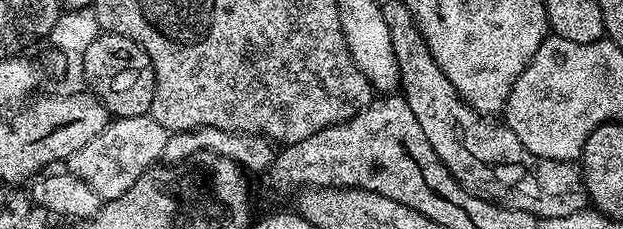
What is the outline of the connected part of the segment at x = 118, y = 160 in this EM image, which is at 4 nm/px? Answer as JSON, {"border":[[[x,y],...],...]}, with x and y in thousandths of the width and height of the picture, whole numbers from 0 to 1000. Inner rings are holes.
{"border":[[[241,498],[185,515],[169,572],[161,655],[141,646],[127,659],[124,755],[136,803],[159,843],[161,869],[177,873],[201,856],[201,838],[207,838],[207,821],[213,821],[213,803],[226,786],[230,755],[262,690],[270,598],[268,563],[252,541],[252,524],[246,524]]]}

